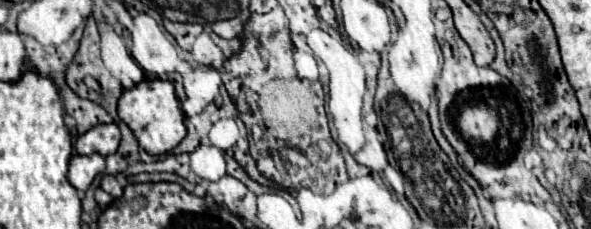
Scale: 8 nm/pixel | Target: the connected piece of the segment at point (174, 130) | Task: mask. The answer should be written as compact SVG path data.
M142 81L134 85L132 89L124 89L122 97L118 99L118 115L126 125L130 125L134 137L138 137L138 143L146 153L168 153L174 149L186 135L184 127L184 113L180 109L178 97L174 93L174 85L170 81Z

